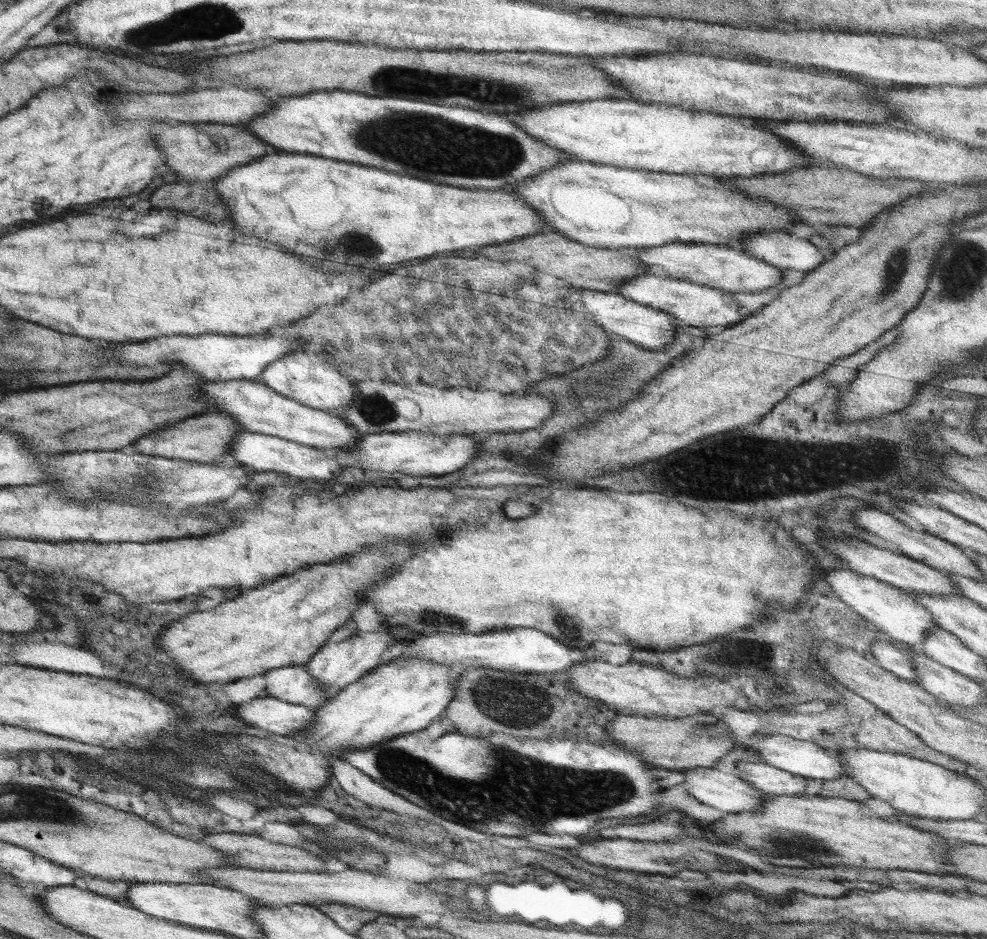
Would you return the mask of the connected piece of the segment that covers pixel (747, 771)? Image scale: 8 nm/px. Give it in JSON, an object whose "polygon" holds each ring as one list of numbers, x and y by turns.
{"polygon":[[738,761,736,775,767,794,800,796,805,794,808,779,764,762]]}

